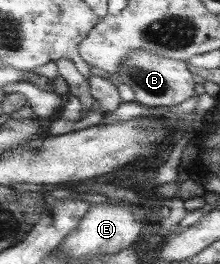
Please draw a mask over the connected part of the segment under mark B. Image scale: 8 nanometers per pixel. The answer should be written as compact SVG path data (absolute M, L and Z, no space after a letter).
M144 50L128 54L117 69L117 77L116 82L128 85L134 91L134 102L147 107L165 109L194 96L195 83L186 69L186 61L156 56Z

